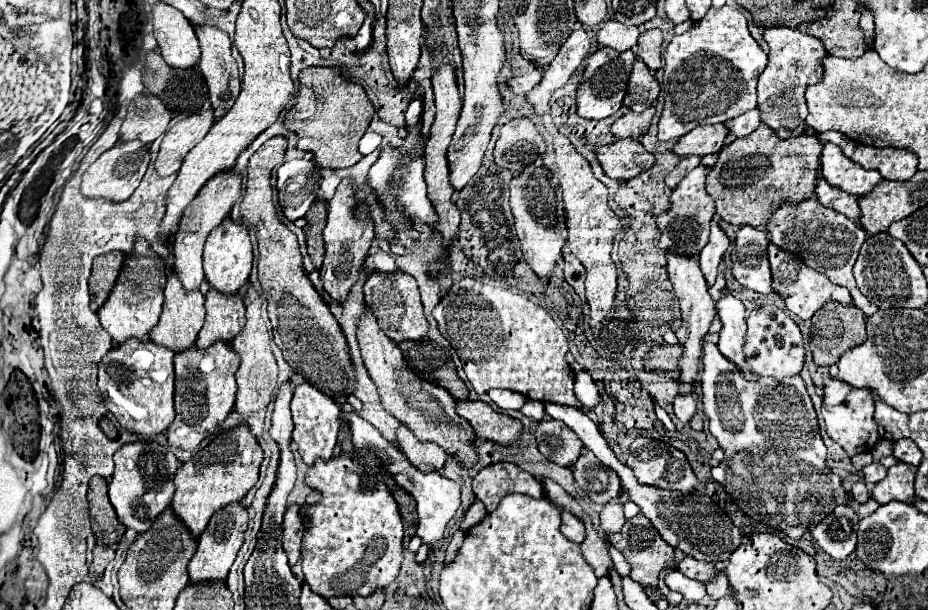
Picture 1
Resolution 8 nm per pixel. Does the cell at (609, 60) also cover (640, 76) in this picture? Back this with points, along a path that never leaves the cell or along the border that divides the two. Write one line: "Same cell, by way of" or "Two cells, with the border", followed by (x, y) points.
Two cells, with the border (622, 106), (623, 99), (625, 98), (627, 92), (628, 78), (631, 74), (633, 63), (636, 61), (636, 59)

